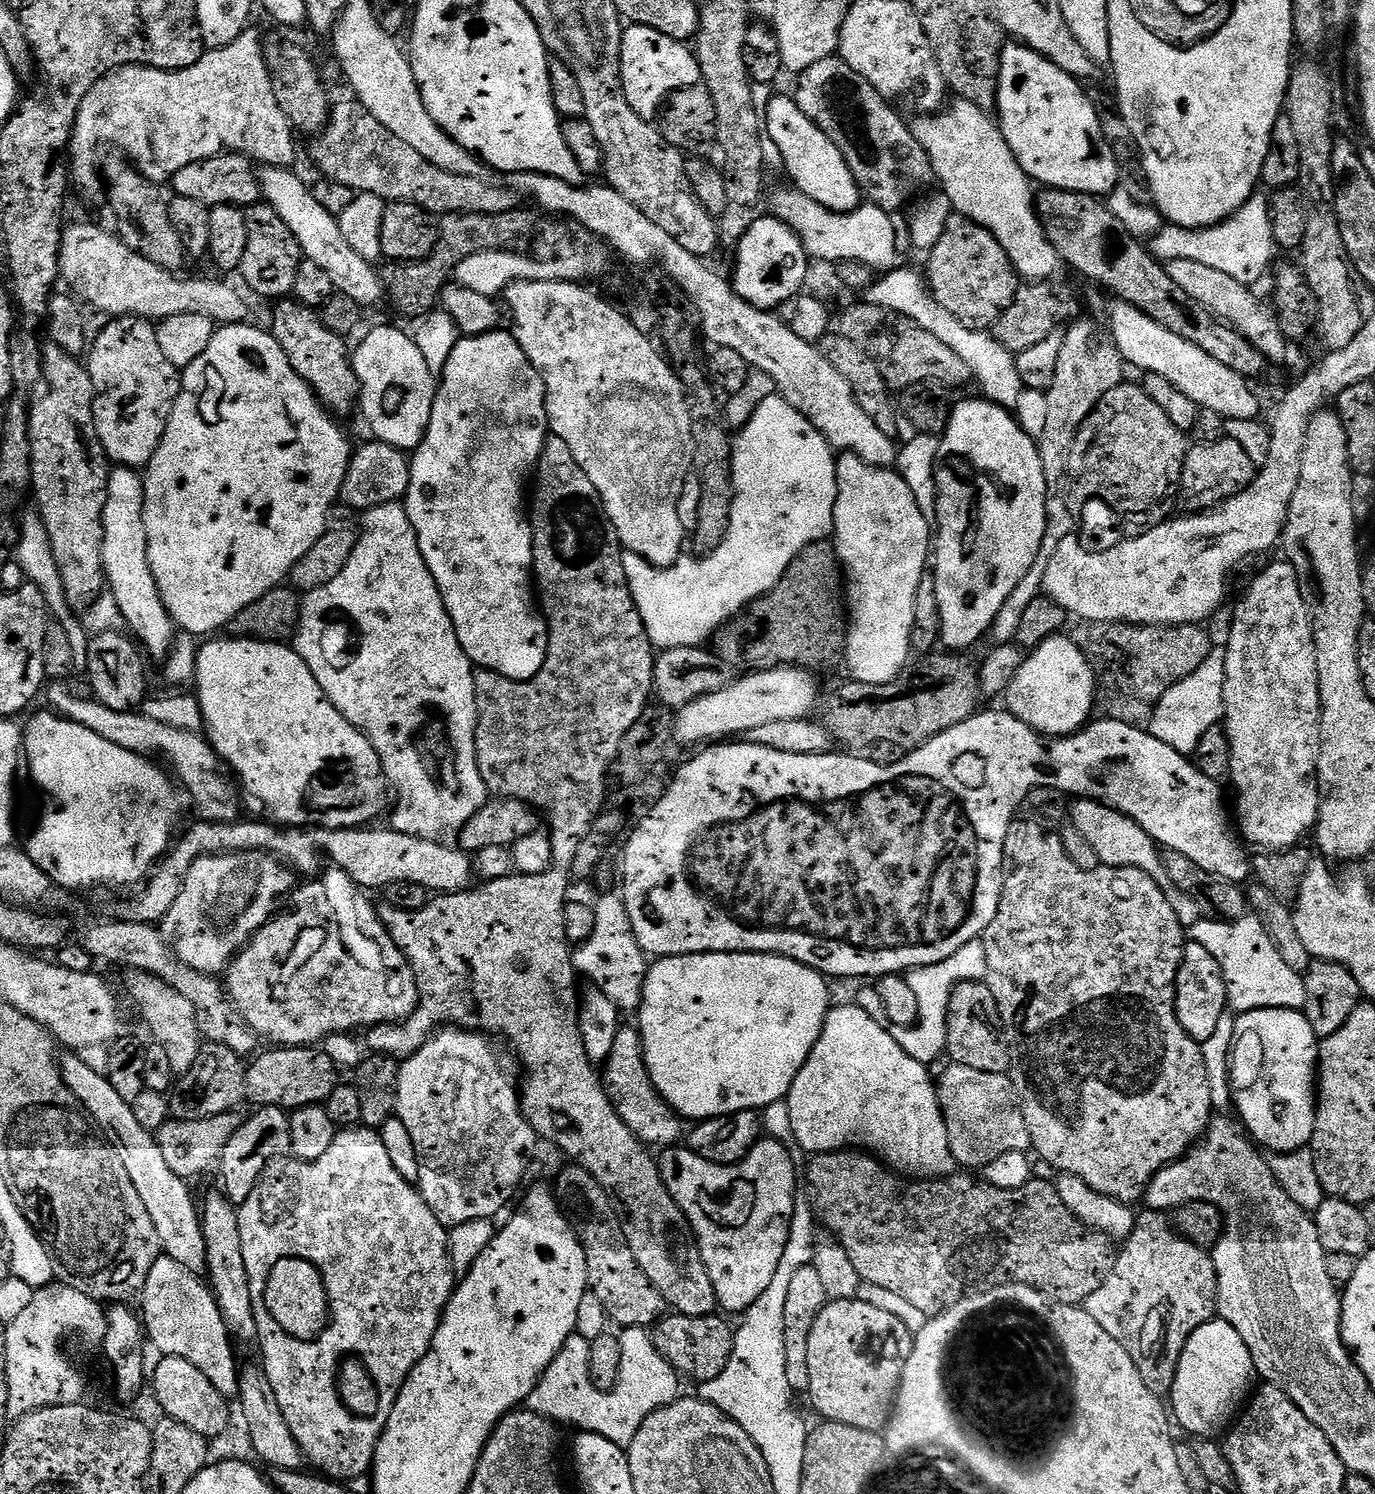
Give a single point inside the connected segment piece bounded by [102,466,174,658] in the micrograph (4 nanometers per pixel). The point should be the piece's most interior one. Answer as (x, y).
(129, 580)

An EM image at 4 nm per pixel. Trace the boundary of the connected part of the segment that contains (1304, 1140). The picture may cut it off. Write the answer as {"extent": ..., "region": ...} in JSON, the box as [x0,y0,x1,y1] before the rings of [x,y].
{"extent":[1230,1008,1318,1154],"region":[[[1263,1008],[1239,1013],[1232,1039],[1230,1083],[1235,1115],[1261,1149],[1269,1148],[1275,1154],[1298,1152],[1311,1145],[1318,1095],[1318,1037],[1303,1011]]]}

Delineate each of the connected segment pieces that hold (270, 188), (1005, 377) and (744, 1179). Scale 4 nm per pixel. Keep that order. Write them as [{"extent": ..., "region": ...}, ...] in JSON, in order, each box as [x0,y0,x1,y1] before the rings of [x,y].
[{"extent":[259,167,386,306],"region":[[[265,167],[263,171],[259,173],[260,177],[260,190],[263,196],[263,199],[274,209],[278,210],[278,218],[282,218],[282,222],[286,222],[286,226],[290,226],[290,230],[294,234],[294,238],[298,238],[298,246],[300,247],[303,259],[309,260],[310,262],[314,262],[317,266],[322,266],[323,270],[326,270],[326,273],[330,274],[330,279],[333,282],[333,286],[335,291],[342,296],[349,296],[350,298],[354,298],[354,302],[358,302],[362,306],[368,306],[368,304],[376,304],[381,299],[382,301],[386,296],[386,288],[382,283],[382,276],[379,276],[378,273],[375,272],[373,265],[362,258],[362,254],[358,254],[354,250],[350,250],[350,246],[346,242],[346,238],[342,238],[342,230],[340,229],[339,219],[335,216],[331,216],[329,212],[326,210],[322,210],[322,205],[318,202],[314,202],[314,194],[312,193],[311,187],[306,183],[303,184],[302,181],[299,180],[298,177],[295,176],[295,171],[286,169],[286,168],[269,168]]]},{"extent":[865,268,1024,412],"region":[[[896,268],[885,276],[887,277],[884,279],[881,277],[865,291],[865,301],[898,313],[900,316],[914,321],[919,328],[934,334],[965,363],[971,379],[974,382],[976,380],[982,390],[981,395],[985,399],[1014,412],[1018,406],[1018,397],[1024,389],[1018,375],[1015,353],[1006,350],[991,331],[970,329],[958,322],[948,310],[933,299],[921,275],[919,277],[912,270]]]},{"extent":[659,1138,798,1313],"region":[[[761,1138],[740,1164],[706,1162],[706,1158],[698,1158],[698,1154],[686,1146],[673,1146],[659,1153],[662,1182],[666,1182],[666,1190],[670,1190],[674,1202],[678,1202],[694,1230],[702,1262],[706,1262],[710,1282],[714,1282],[717,1305],[725,1308],[725,1313],[747,1313],[748,1308],[762,1298],[766,1286],[770,1286],[778,1270],[778,1262],[782,1262],[782,1250],[786,1250],[788,1241],[788,1224],[792,1221],[798,1195],[796,1168],[788,1152],[791,1152],[789,1145],[779,1144],[771,1138]]]}]

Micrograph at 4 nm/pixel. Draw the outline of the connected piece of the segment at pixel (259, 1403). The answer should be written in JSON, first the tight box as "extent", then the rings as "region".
{"extent":[238,1363,306,1471],"region":[[[259,1363],[243,1365],[238,1403],[240,1412],[244,1415],[244,1428],[248,1431],[248,1440],[256,1451],[255,1459],[265,1460],[269,1469],[301,1471],[306,1464],[304,1451],[298,1446],[294,1434],[290,1434],[290,1426],[286,1426],[284,1415],[278,1406],[278,1398],[274,1394],[274,1386],[270,1386],[270,1378]]]}

